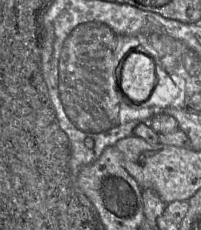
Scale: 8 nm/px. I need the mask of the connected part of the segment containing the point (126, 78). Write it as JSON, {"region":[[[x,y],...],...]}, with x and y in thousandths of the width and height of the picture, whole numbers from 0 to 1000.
{"region":[[[701,226],[647,230],[612,270],[592,326],[607,404],[662,443],[726,439],[776,365],[771,274]]]}

